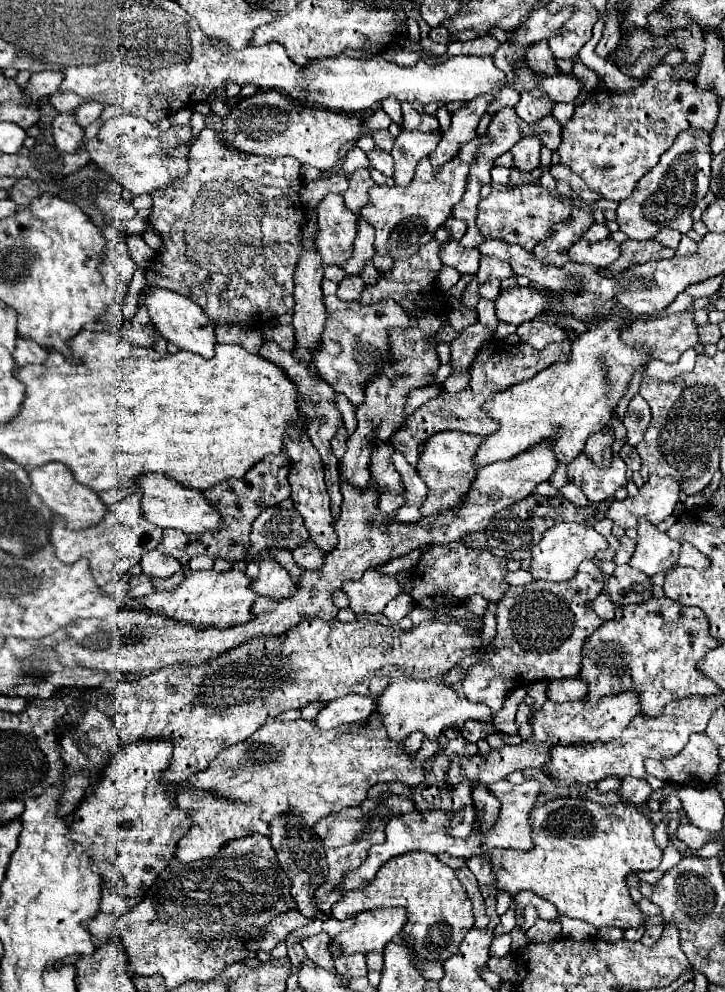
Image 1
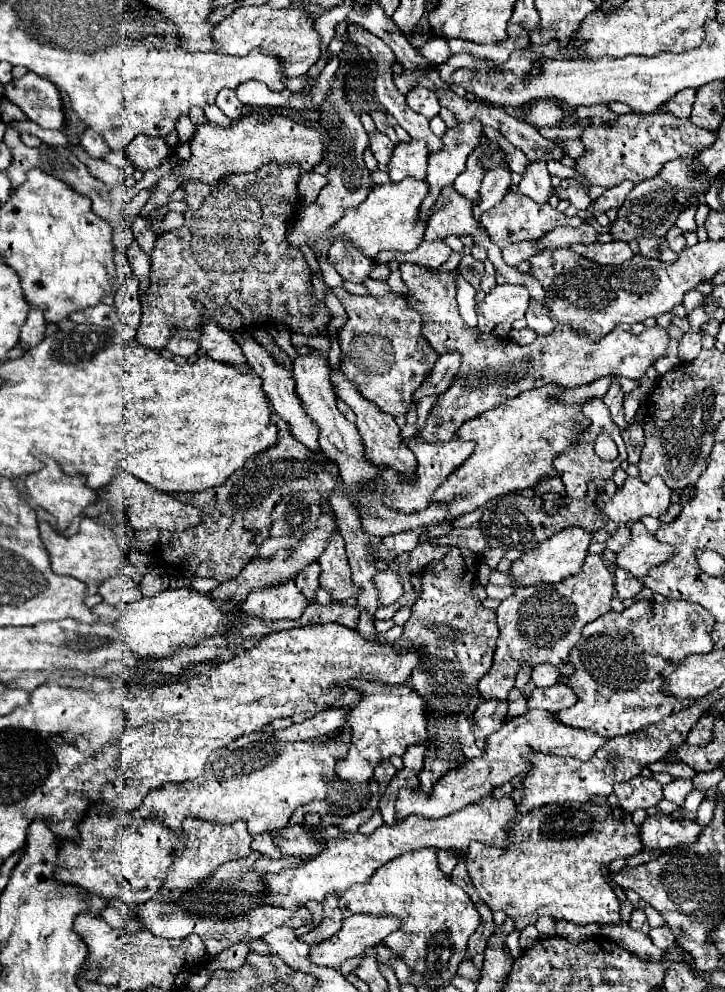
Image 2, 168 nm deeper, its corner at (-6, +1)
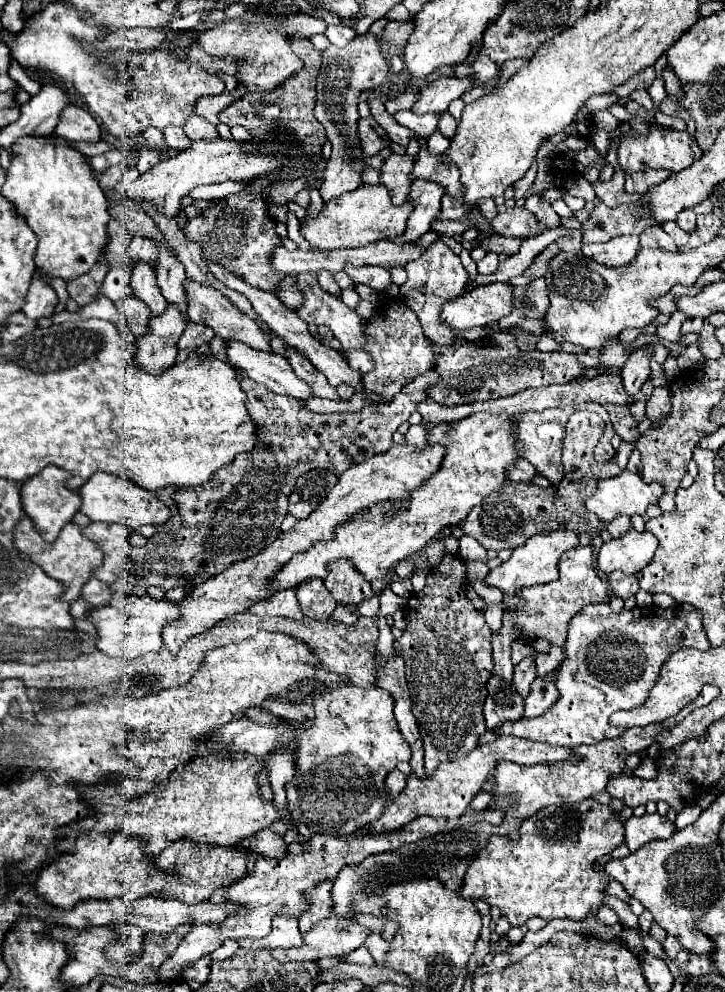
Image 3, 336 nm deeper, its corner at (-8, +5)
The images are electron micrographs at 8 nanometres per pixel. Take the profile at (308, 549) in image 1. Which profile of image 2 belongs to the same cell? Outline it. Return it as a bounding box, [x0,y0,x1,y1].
[294,562,320,602]

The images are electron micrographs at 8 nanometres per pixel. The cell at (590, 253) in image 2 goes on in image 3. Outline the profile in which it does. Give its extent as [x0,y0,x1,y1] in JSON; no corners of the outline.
[582,236,640,268]

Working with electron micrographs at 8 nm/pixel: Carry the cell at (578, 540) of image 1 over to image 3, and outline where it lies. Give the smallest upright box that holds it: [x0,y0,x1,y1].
[484,530,578,596]

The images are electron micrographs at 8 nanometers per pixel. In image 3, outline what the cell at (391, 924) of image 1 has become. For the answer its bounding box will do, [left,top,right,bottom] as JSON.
[268,918,370,962]

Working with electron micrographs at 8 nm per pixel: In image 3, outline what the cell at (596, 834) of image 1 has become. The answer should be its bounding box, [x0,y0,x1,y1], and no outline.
[458,798,624,926]

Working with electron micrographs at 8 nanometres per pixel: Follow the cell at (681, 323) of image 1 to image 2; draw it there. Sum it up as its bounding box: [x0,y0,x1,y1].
[400,264,668,440]

